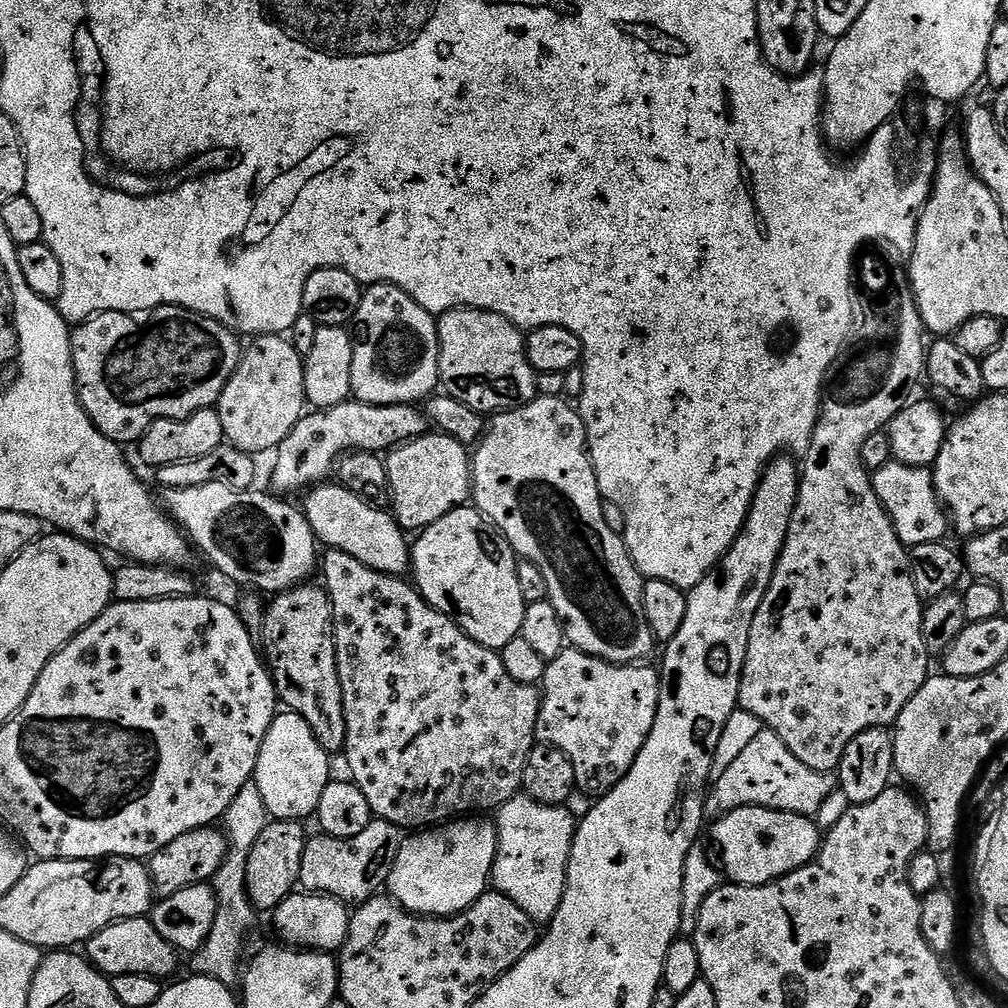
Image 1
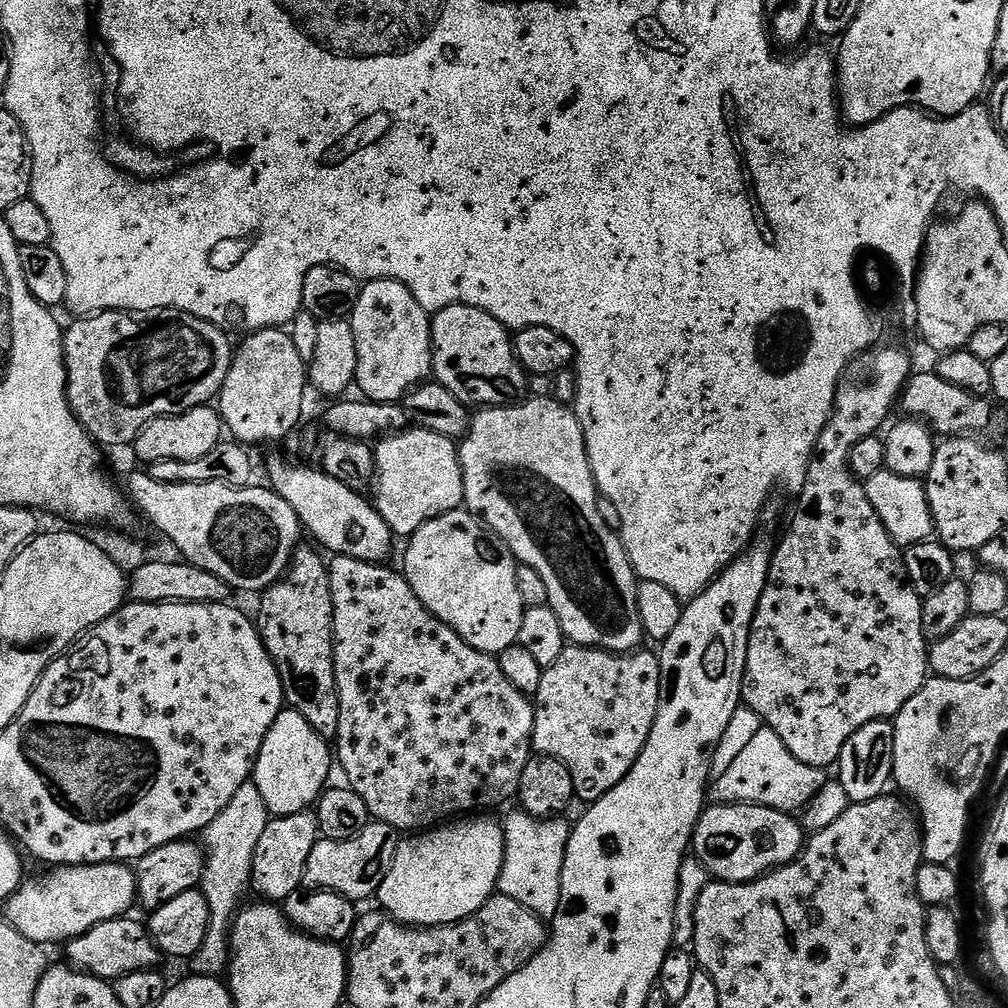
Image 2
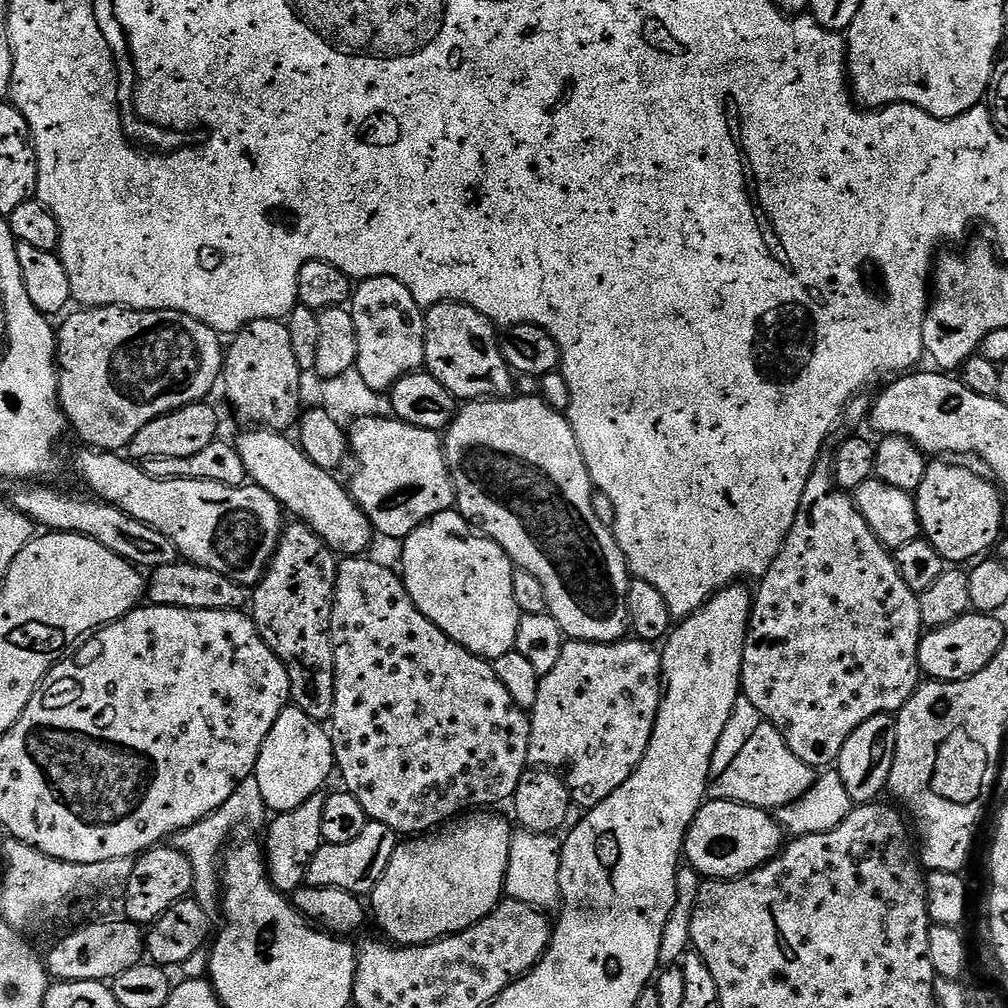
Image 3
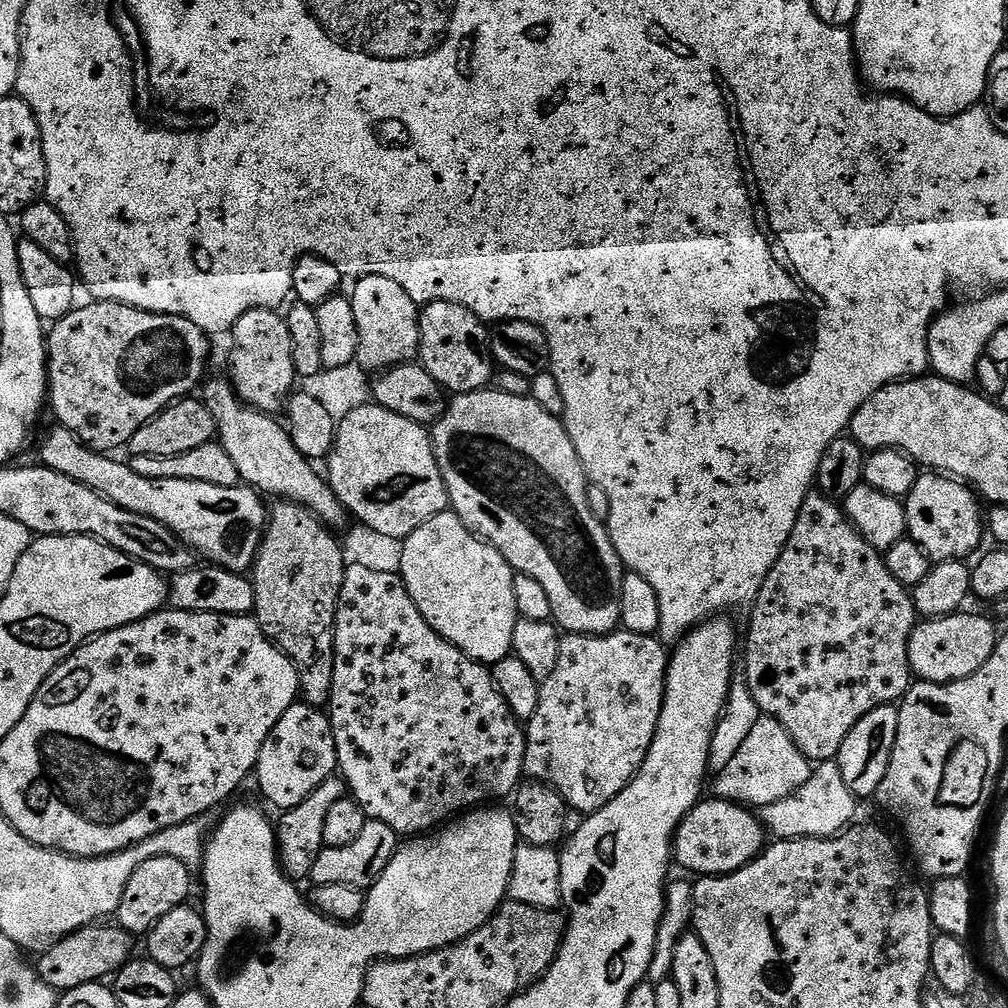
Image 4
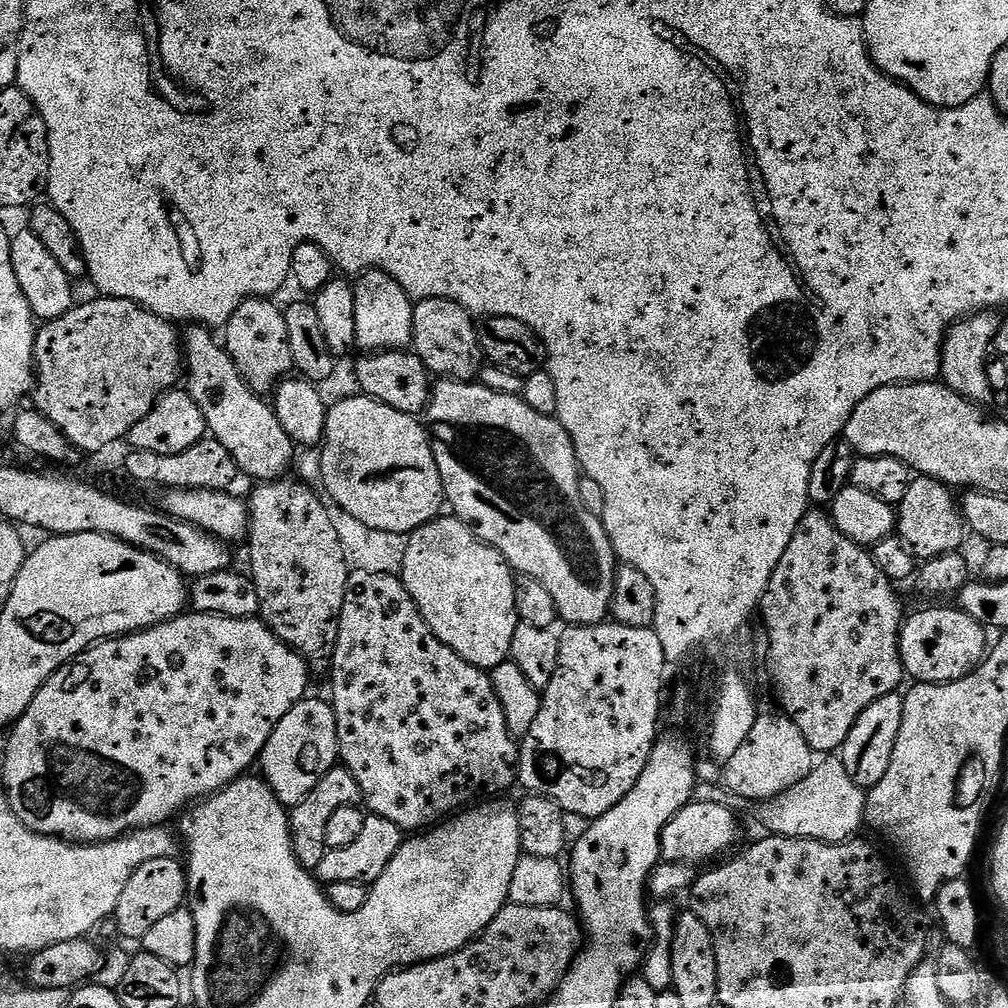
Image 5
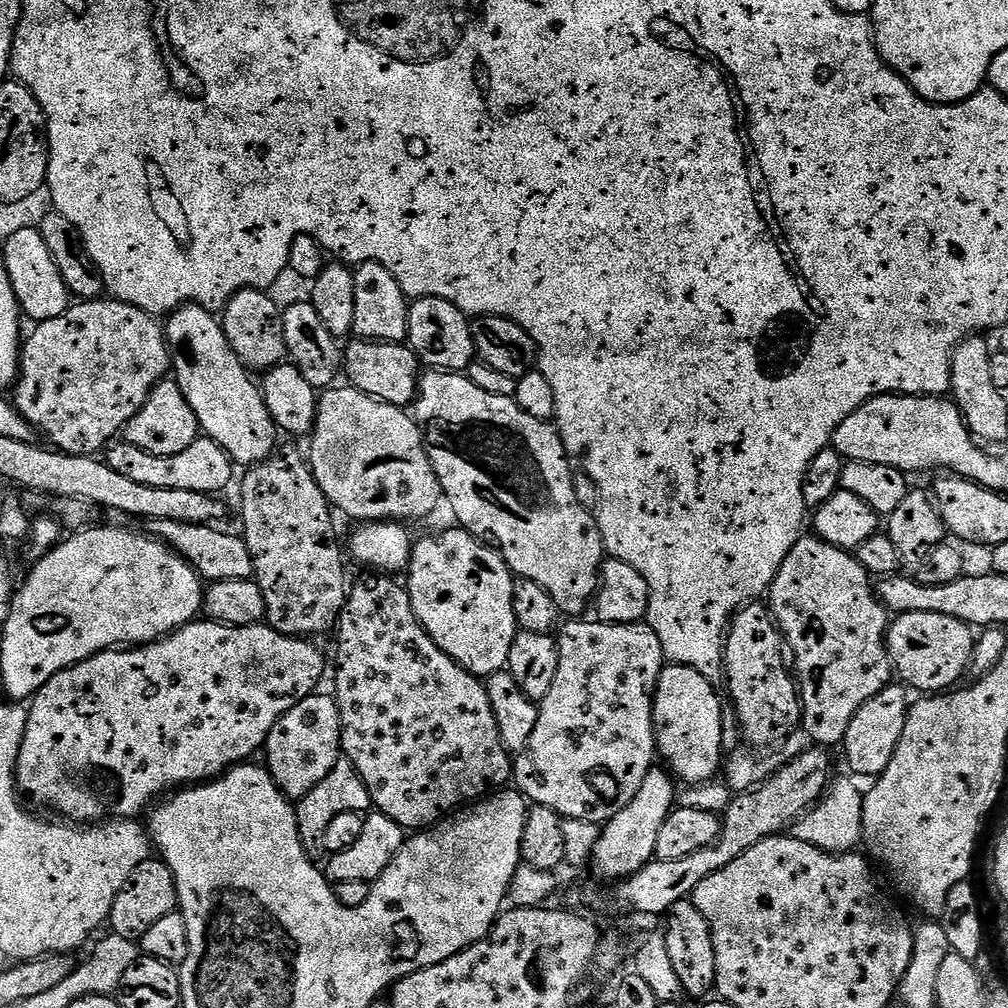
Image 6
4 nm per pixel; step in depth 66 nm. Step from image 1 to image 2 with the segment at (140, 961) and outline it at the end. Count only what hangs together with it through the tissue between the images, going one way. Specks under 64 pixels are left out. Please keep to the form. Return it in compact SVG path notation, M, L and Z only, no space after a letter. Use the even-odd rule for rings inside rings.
M133 918L107 920L96 924L86 934L67 941L67 963L77 972L85 972L87 976L96 976L100 980L115 982L131 972L146 972L157 967L162 960L162 953L156 947L151 931L144 928Z

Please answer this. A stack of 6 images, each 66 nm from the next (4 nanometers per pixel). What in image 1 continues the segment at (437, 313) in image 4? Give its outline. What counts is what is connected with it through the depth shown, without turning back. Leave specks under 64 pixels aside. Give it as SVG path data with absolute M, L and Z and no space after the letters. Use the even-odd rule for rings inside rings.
M455 308L439 317L440 388L481 414L510 412L536 399L536 377L524 349L526 336L505 316L481 308Z

